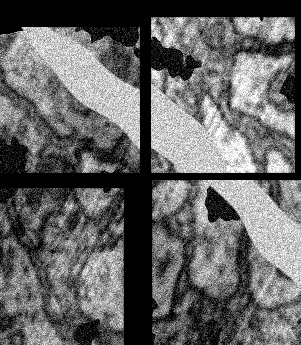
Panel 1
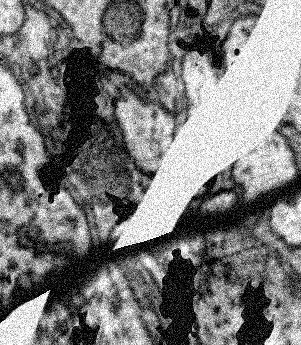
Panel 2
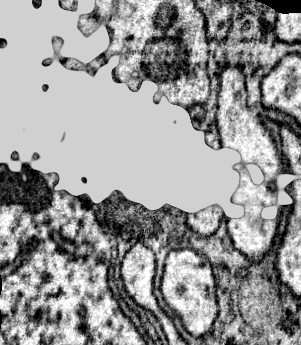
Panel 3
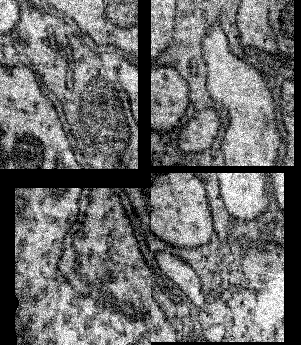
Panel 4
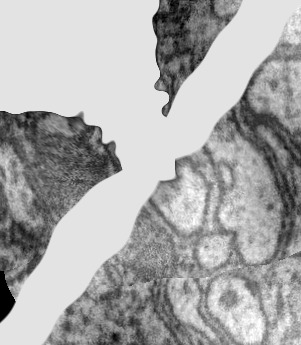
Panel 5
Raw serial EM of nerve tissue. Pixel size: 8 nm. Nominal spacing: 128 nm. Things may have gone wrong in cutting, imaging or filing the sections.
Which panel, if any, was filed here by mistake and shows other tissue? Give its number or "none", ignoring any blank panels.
none

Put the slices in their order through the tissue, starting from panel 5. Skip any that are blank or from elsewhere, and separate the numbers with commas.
5, 3, 2, 4, 1

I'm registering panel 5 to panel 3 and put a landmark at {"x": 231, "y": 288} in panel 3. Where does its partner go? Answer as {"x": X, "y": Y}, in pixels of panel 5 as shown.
{"x": 278, "y": 297}

